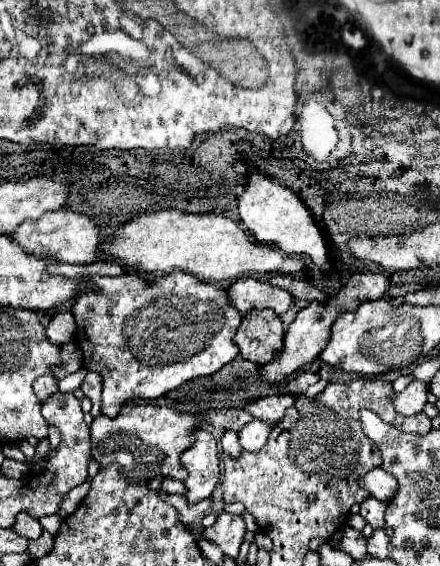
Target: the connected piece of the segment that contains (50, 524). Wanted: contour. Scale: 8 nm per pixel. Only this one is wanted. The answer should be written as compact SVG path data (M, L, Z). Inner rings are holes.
M45 516L45 518L41 518L39 522L41 522L41 526L43 526L51 536L55 536L57 530L59 530L59 526L61 526L61 522L63 522L63 518L61 518L61 516Z

